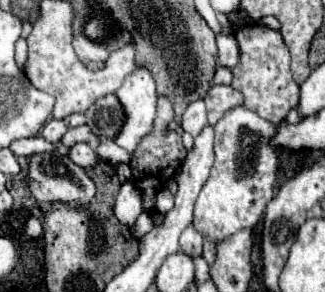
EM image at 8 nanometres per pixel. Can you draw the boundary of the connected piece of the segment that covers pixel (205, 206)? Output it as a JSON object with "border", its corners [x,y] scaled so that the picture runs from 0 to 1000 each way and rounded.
{"border":[[[745,360],[702,380],[665,421],[658,455],[665,538],[646,606],[603,682],[591,771],[609,798],[622,798],[622,812],[671,832],[745,784],[782,784],[806,750],[825,688],[843,675],[862,545],[849,510],[831,497],[837,469],[855,455],[849,428]]]}

